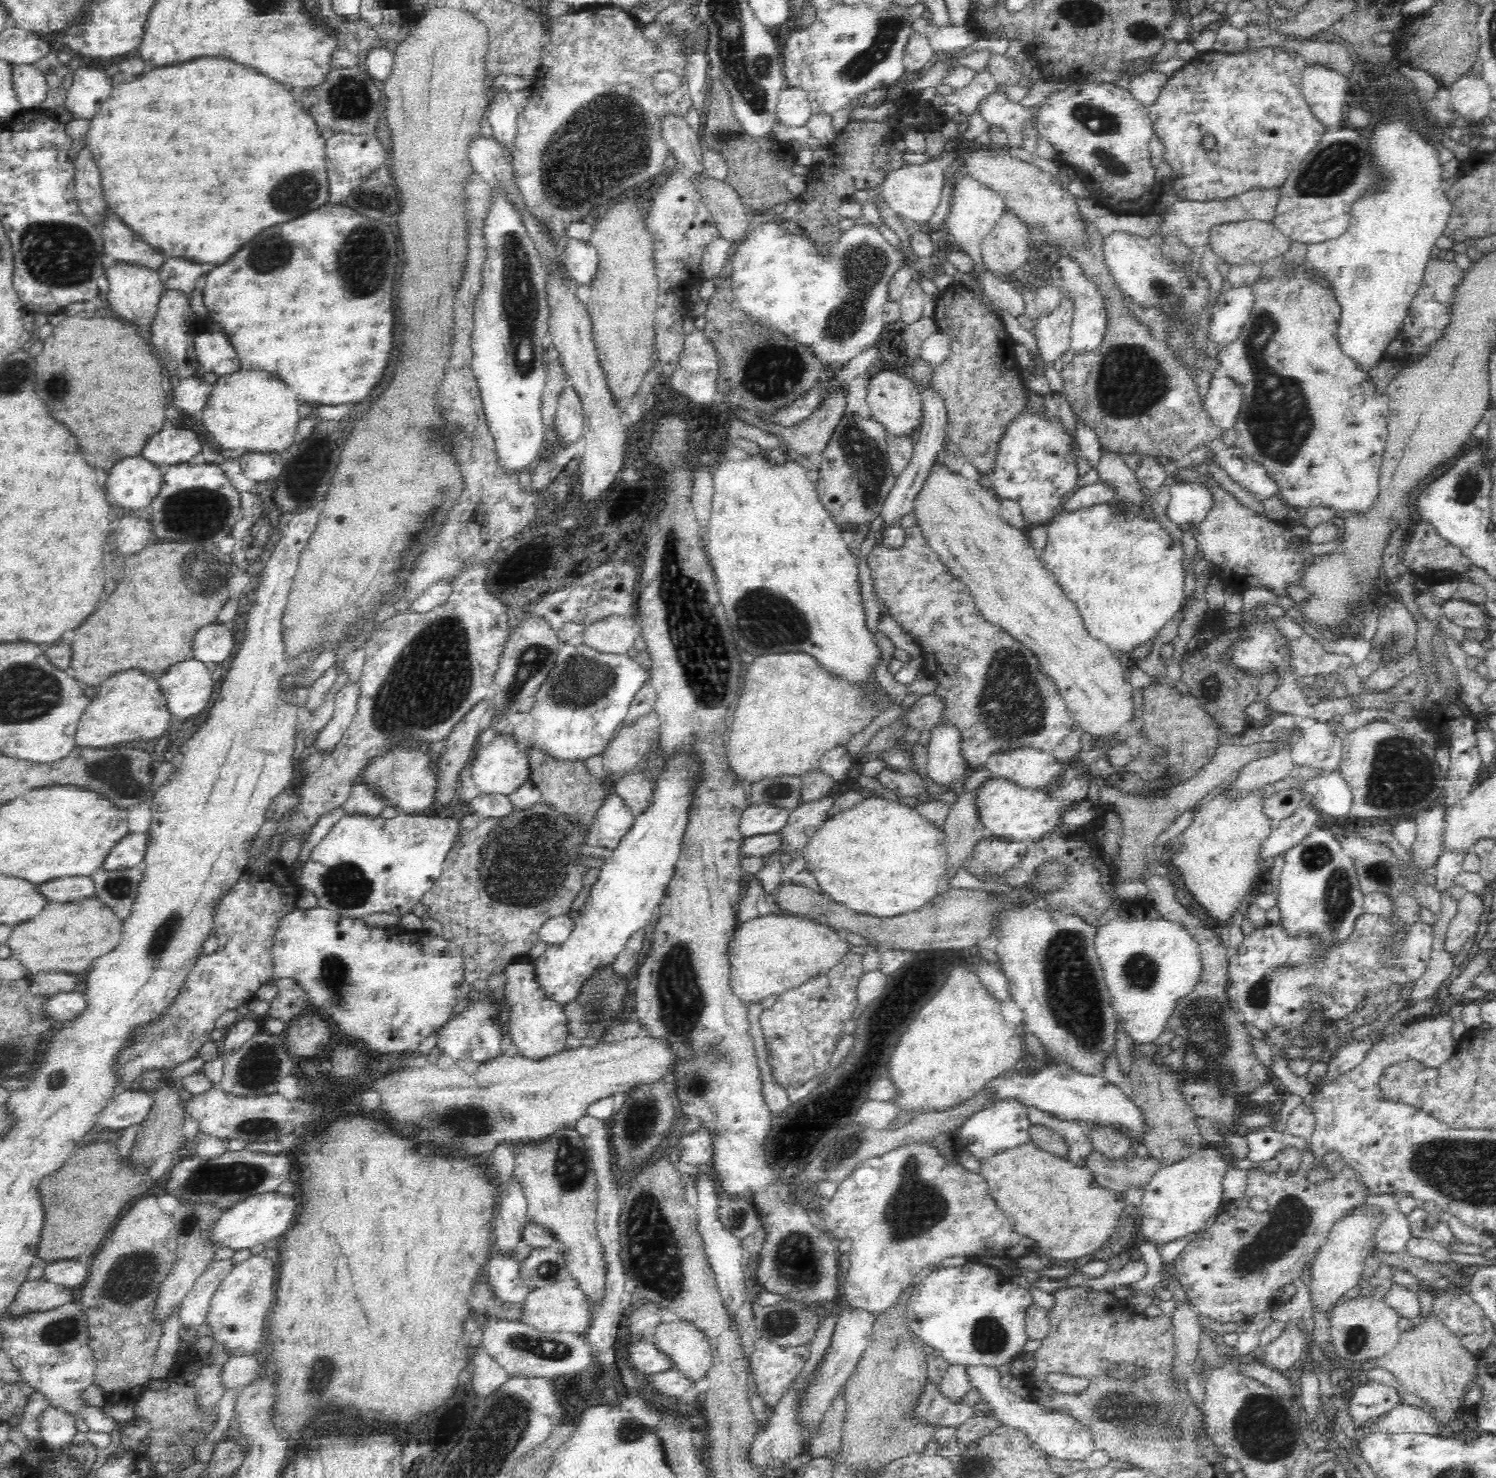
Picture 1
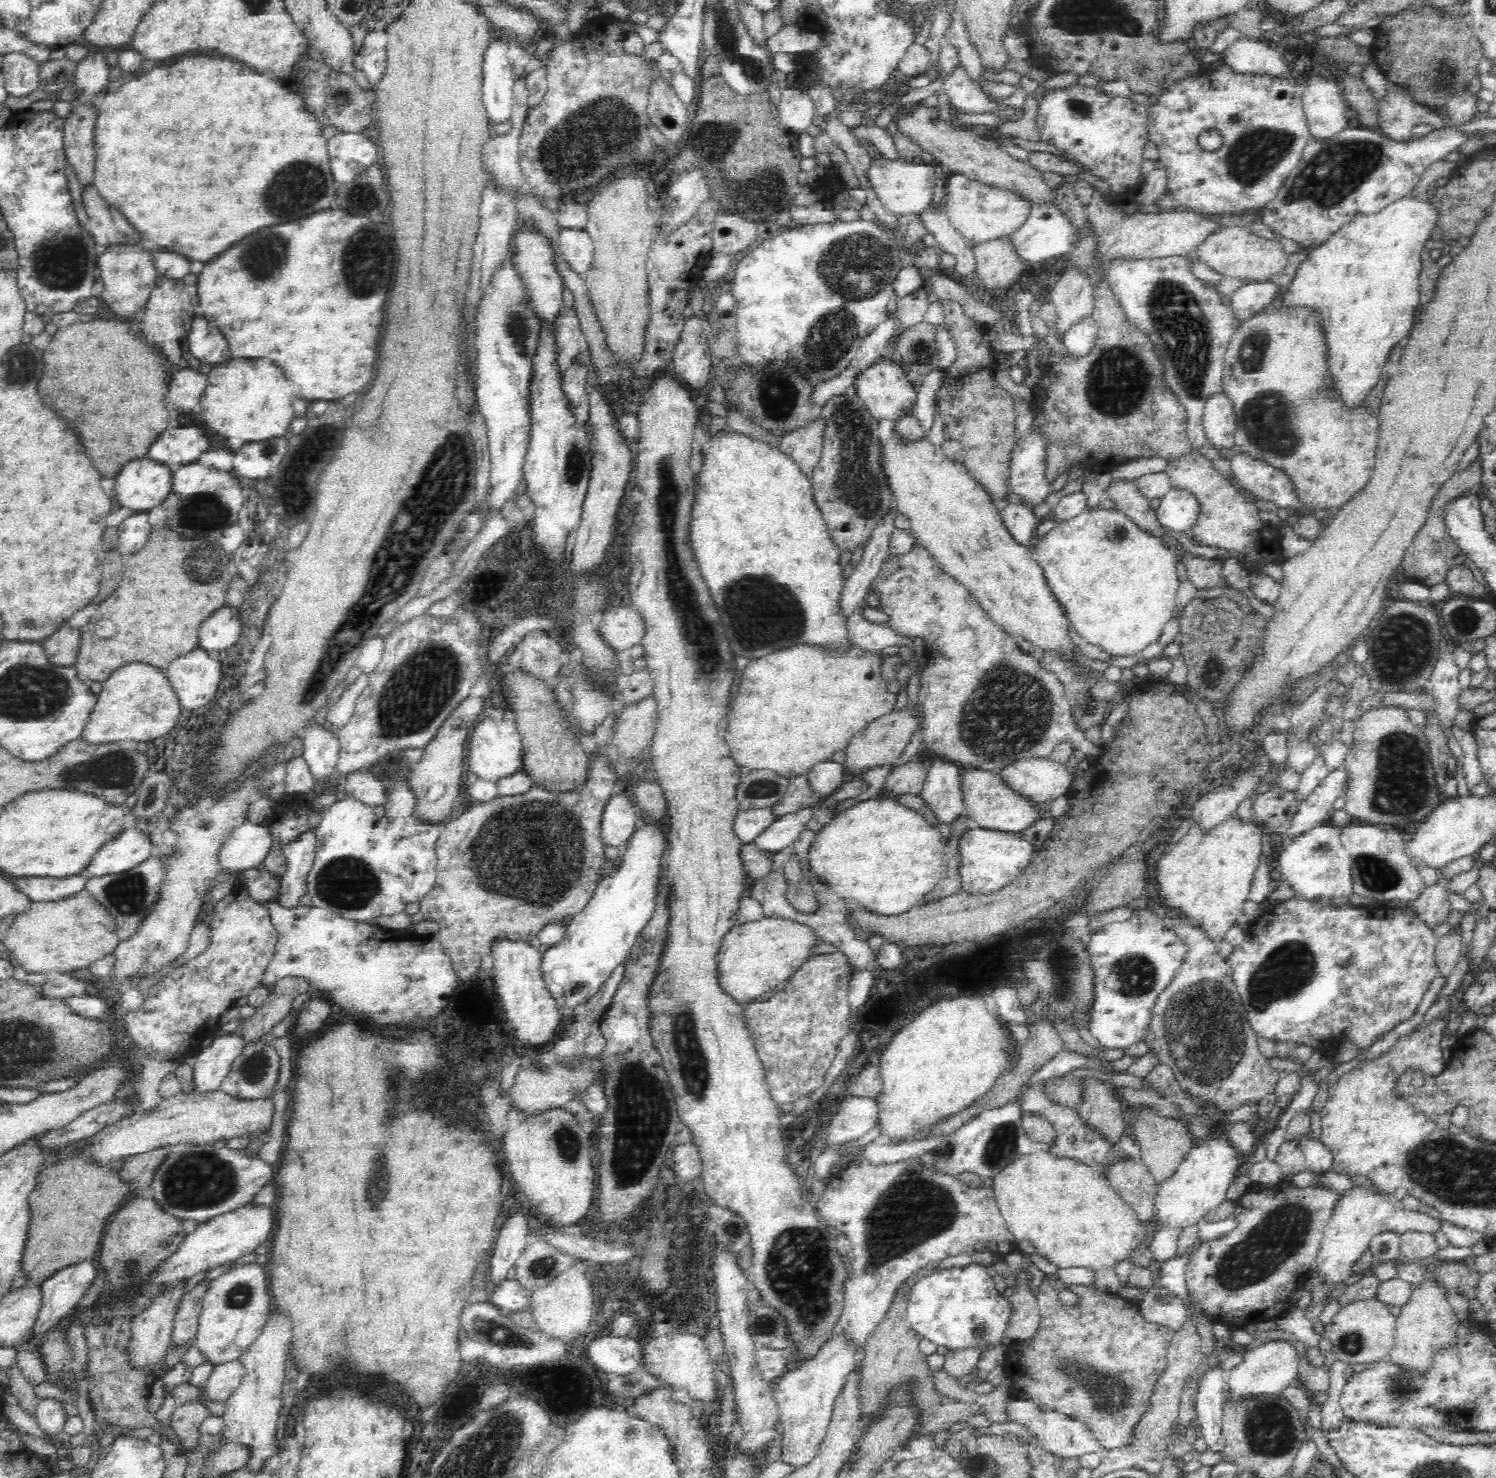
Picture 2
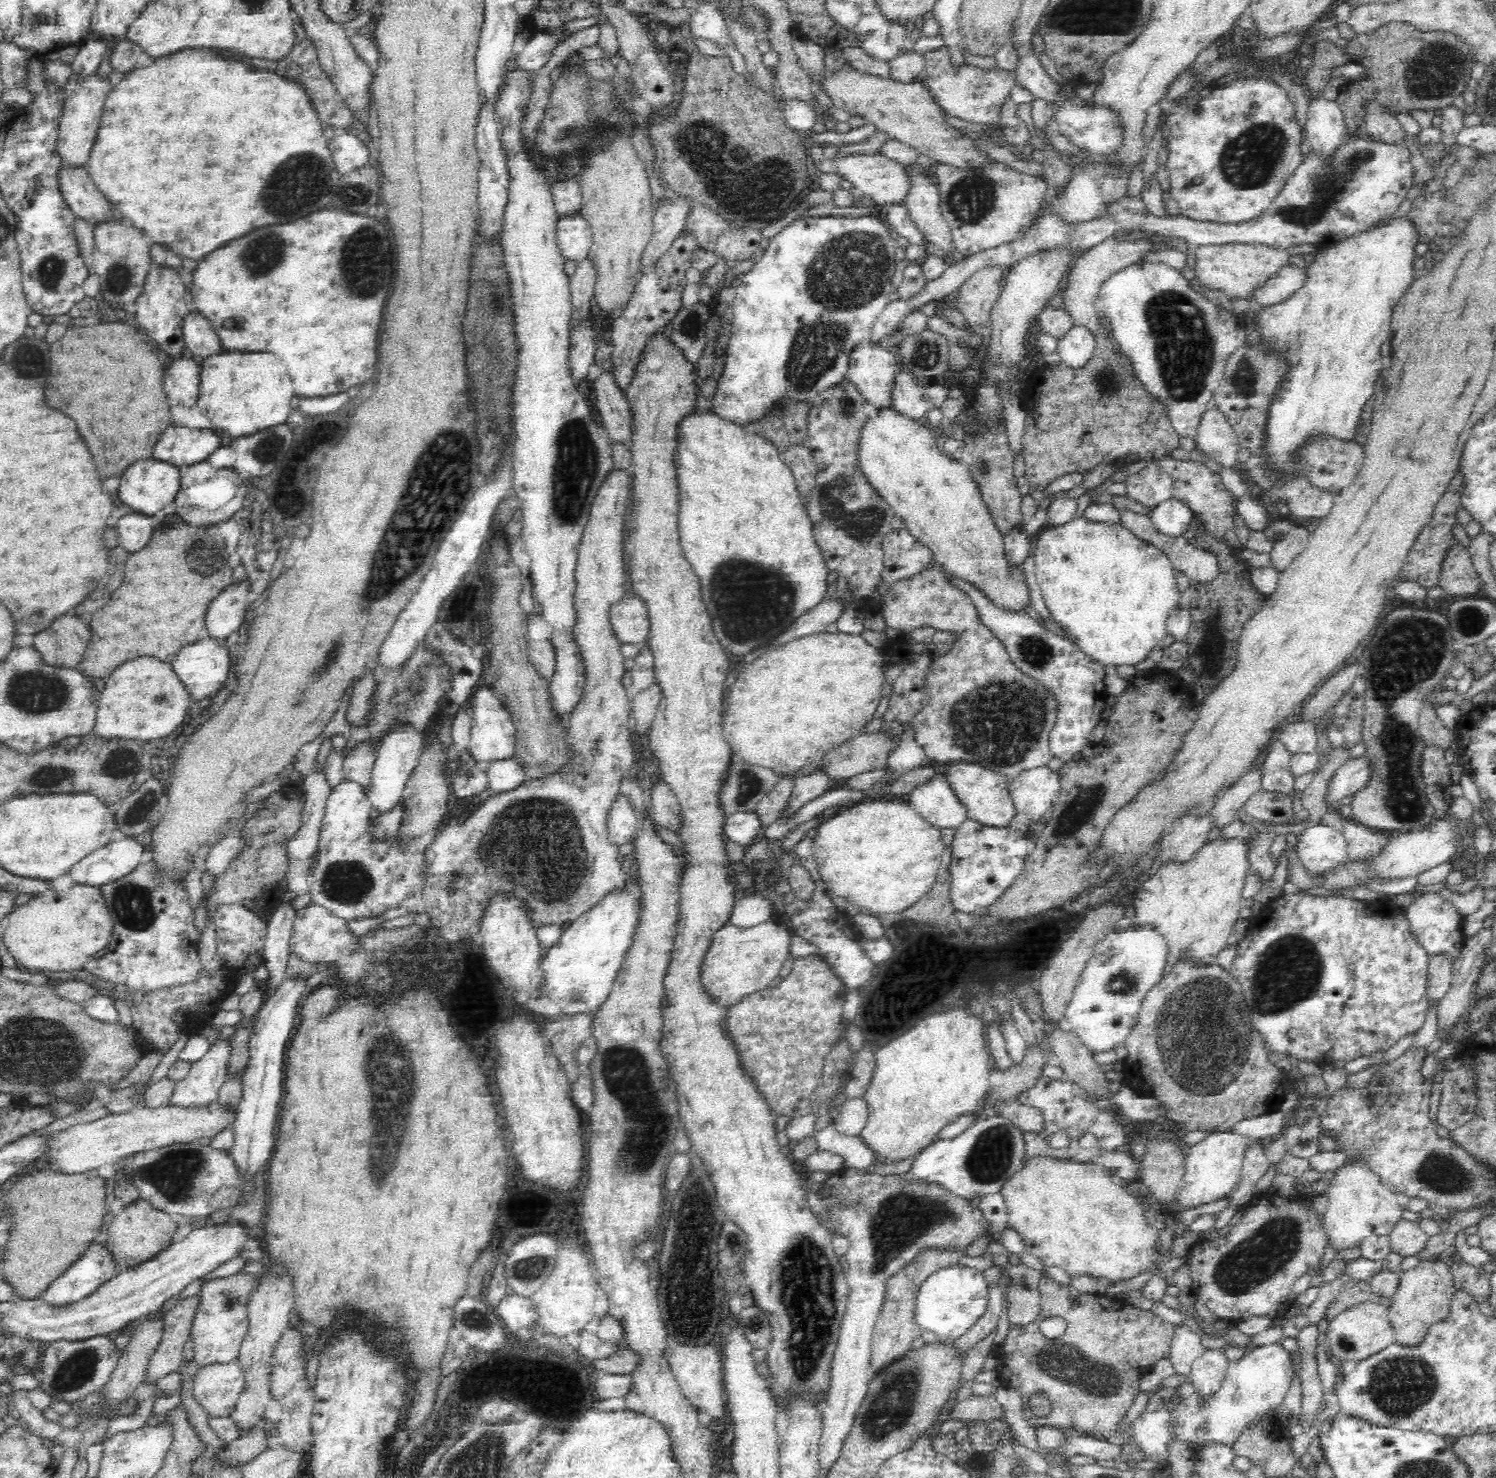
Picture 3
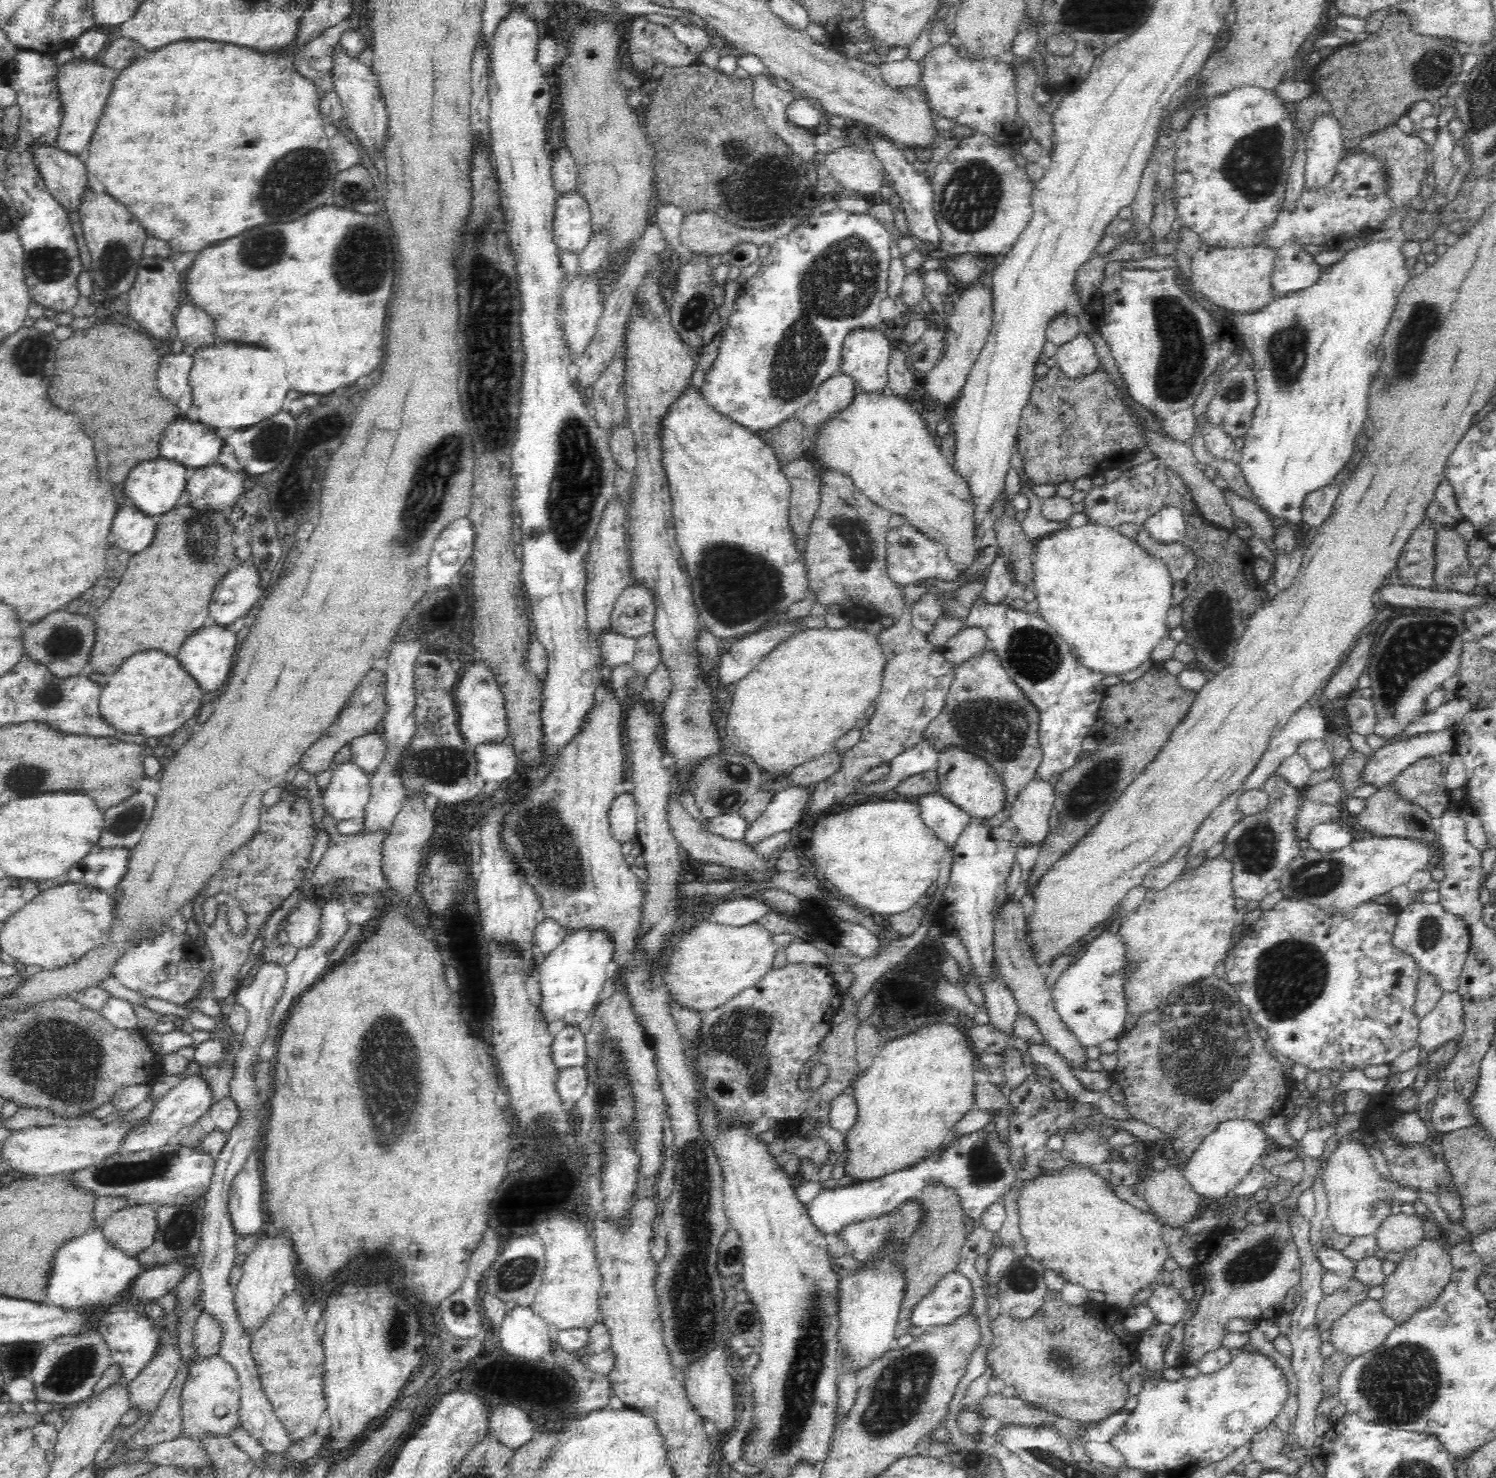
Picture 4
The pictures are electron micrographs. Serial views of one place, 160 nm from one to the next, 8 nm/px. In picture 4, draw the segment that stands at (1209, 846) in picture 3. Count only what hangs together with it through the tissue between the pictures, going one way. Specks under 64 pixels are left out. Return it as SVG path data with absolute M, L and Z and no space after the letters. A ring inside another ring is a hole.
M1218 855L1180 873L1166 888L1146 890L1142 904L1121 918L1118 934L1128 947L1130 959L1138 965L1124 986L1128 1016L1123 1034L1141 1012L1153 1009L1181 984L1214 974L1216 964L1225 960L1232 947L1232 930L1239 918L1232 876L1234 863Z

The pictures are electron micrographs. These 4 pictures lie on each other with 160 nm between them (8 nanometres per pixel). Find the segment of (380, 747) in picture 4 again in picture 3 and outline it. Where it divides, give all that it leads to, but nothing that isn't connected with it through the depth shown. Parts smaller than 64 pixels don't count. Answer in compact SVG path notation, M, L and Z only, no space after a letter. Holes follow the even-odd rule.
M357 743L343 758L344 779L359 784L364 792L370 790L376 752L372 744Z

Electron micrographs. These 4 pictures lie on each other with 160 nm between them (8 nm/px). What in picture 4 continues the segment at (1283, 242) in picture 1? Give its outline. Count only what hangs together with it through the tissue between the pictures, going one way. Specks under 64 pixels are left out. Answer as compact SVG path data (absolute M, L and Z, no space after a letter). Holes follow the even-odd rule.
M1202 243L1192 257L1190 284L1196 292L1228 313L1254 314L1276 300L1271 285L1276 256L1276 249L1261 244L1246 248L1217 248Z

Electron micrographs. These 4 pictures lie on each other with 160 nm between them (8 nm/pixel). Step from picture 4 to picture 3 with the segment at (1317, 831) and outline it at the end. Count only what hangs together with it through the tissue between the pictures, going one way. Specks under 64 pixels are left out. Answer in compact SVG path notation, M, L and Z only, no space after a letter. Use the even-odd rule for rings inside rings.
M1315 824L1305 828L1297 838L1295 858L1306 874L1314 875L1312 880L1328 880L1328 873L1349 860L1345 838L1335 828Z

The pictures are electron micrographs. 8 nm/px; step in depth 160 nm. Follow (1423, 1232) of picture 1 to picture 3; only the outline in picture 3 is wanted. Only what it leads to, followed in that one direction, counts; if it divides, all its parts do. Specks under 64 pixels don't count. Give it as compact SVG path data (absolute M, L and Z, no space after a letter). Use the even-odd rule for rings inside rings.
M1362 1161L1358 1165L1348 1165L1346 1162L1345 1166L1336 1172L1332 1185L1326 1191L1328 1206L1323 1215L1325 1232L1328 1244L1334 1252L1356 1248L1370 1235L1388 1235L1398 1222L1403 1220L1403 1208L1398 1205L1397 1194L1382 1185L1378 1176L1370 1172Z

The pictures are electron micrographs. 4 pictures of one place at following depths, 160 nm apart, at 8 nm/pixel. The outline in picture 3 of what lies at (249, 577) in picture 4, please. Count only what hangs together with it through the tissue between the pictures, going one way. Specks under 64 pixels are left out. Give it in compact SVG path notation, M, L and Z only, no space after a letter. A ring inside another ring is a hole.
M247 579L226 588L226 592L208 608L204 635L224 643L236 630L246 630Z

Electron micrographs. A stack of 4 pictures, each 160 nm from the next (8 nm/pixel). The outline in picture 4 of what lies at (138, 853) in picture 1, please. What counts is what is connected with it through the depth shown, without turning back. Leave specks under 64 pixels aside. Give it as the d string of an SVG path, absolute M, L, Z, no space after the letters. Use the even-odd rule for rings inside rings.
M94 847L78 864L68 870L68 882L84 883L110 892L128 872L131 849Z

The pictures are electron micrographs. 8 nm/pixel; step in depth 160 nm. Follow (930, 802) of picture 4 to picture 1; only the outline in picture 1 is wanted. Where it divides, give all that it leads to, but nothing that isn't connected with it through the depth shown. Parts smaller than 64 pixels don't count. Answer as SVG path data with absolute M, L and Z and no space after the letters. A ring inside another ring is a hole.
M940 722L933 726L926 744L928 750L927 776L937 784L951 787L969 773L962 756L962 733L958 726Z

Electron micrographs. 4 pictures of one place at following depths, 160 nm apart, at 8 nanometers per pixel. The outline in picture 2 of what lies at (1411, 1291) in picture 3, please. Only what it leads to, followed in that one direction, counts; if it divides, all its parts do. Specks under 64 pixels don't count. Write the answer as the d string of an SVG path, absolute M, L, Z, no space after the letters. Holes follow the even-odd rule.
M1424 1280L1412 1291L1408 1304L1400 1308L1396 1320L1395 1344L1388 1361L1404 1372L1426 1376L1434 1368L1434 1356L1446 1348L1454 1348L1458 1340L1458 1322L1447 1302L1446 1289L1442 1284Z

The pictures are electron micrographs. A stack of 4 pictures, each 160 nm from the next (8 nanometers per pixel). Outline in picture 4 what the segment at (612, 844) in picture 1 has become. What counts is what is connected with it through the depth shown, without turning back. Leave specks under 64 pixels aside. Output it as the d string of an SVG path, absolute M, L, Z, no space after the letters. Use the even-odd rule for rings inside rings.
M619 794L610 806L609 827L620 843L634 841L637 836L637 806L632 794Z

